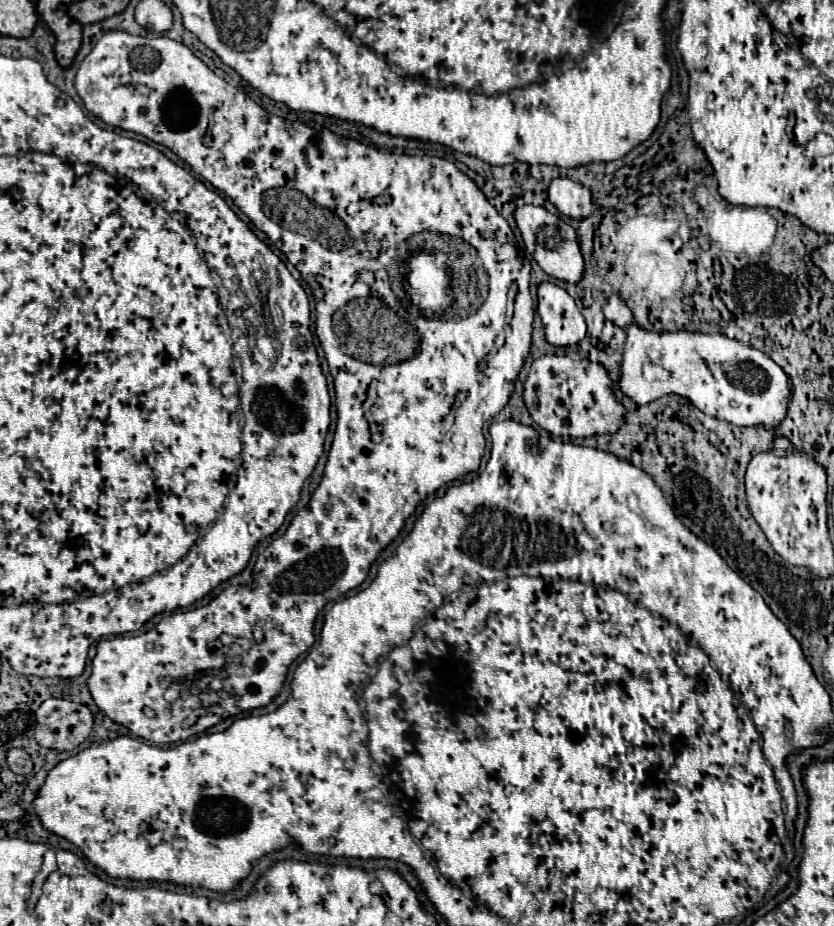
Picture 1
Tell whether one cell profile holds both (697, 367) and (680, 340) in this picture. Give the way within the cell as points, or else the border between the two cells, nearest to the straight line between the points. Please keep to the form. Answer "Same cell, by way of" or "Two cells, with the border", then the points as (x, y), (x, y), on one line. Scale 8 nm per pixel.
Same cell, by way of (689, 355)

